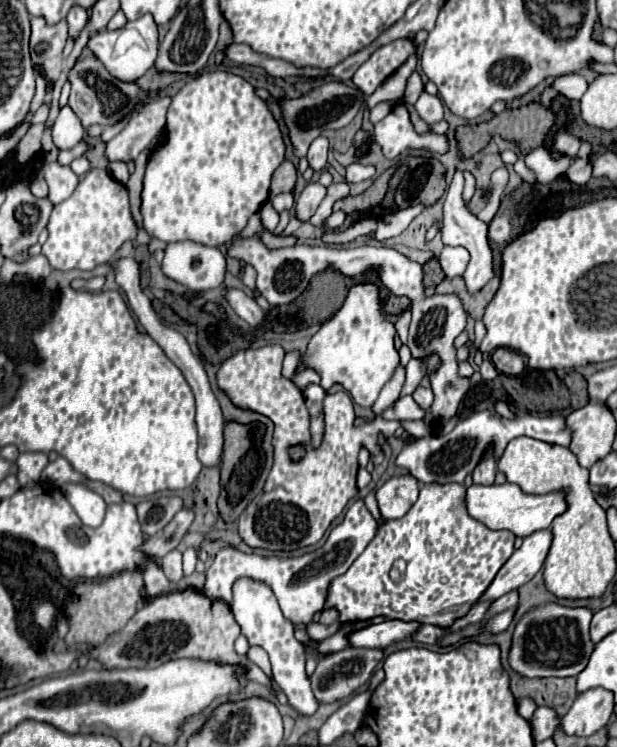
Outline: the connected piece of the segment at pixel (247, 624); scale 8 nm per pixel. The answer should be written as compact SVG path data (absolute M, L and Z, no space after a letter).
M238 580L238 584L234 584L232 612L234 612L236 622L242 628L242 634L248 638L248 644L260 646L268 652L274 680L288 696L290 706L300 714L306 714L306 716L314 714L318 708L318 702L312 694L310 678L304 668L304 664L306 664L304 644L294 638L294 624L284 618L282 610L278 608L274 592L270 592L270 588L266 588L266 584L258 584L256 580Z

